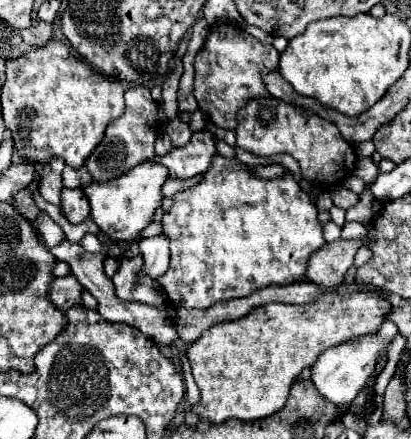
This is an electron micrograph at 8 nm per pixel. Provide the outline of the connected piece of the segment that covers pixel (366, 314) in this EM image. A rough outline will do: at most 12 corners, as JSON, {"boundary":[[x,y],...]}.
{"boundary":[[383,295],[269,303],[187,347],[191,413],[255,421]]}

